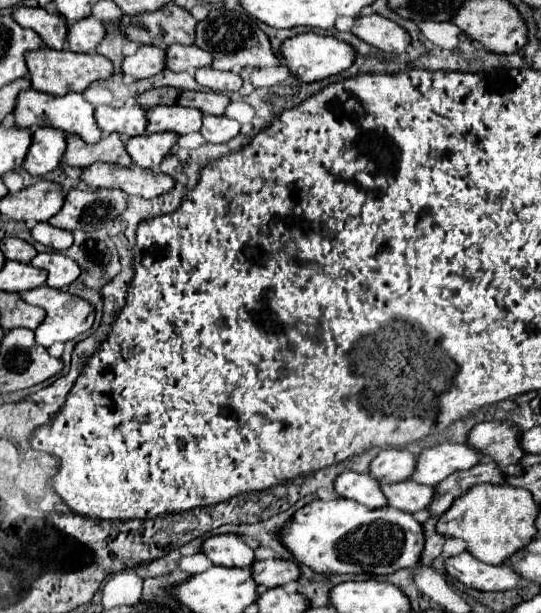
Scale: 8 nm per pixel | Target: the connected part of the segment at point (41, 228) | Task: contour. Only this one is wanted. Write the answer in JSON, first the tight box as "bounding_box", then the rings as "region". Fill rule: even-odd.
{"bounding_box":[31,223,73,251],"region":[[[37,223],[33,229],[31,229],[31,235],[39,241],[39,243],[43,243],[43,245],[47,245],[47,247],[51,247],[51,249],[55,249],[55,251],[65,251],[65,249],[69,249],[71,245],[73,245],[73,233],[71,231],[61,231],[59,227],[53,227],[51,223]]]}

